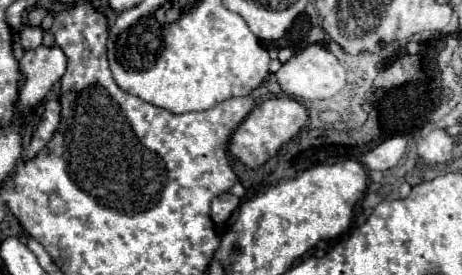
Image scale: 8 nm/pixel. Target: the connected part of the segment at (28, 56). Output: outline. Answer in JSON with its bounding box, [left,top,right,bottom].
[18,45,66,113]

